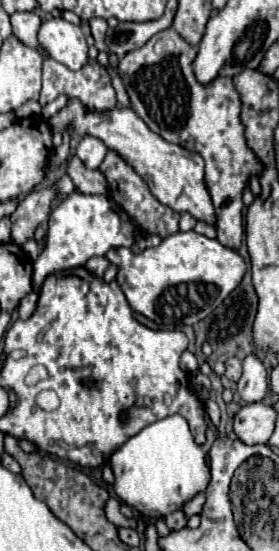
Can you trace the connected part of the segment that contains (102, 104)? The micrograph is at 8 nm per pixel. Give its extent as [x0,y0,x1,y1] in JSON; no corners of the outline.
[40,58,116,110]

